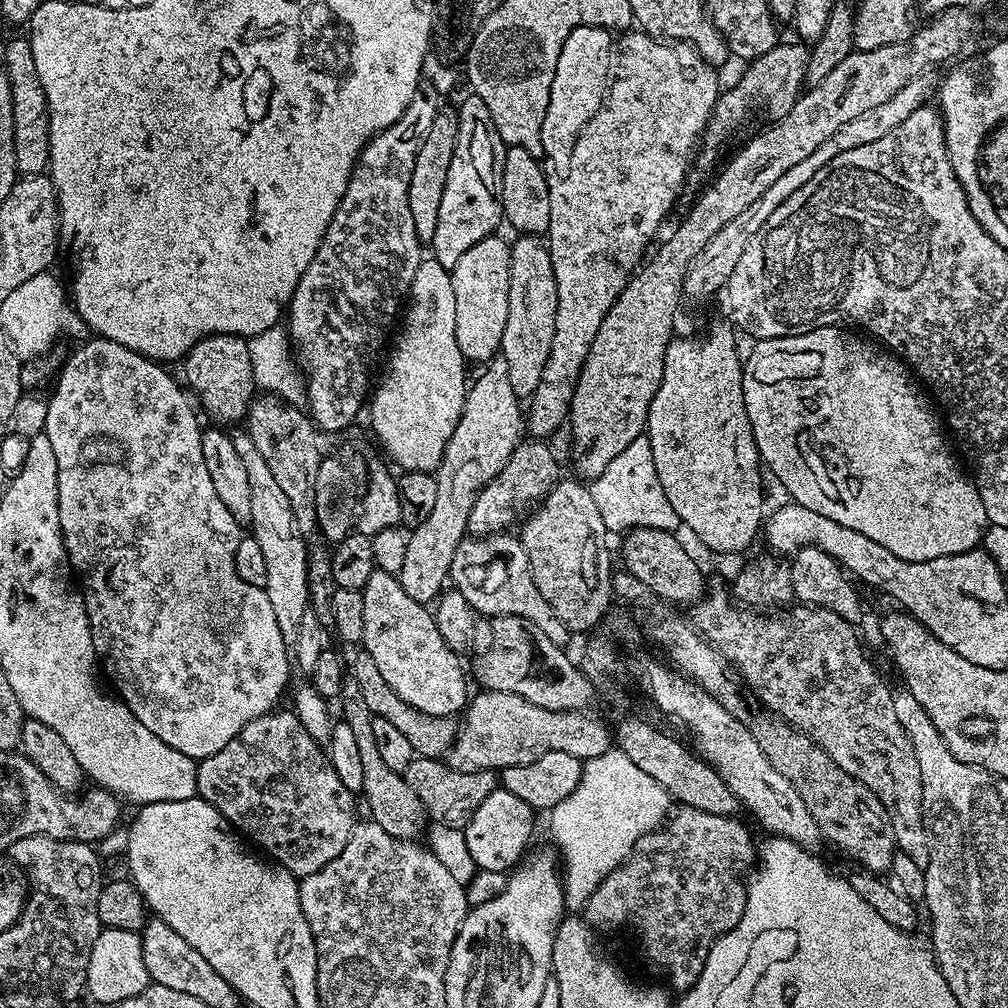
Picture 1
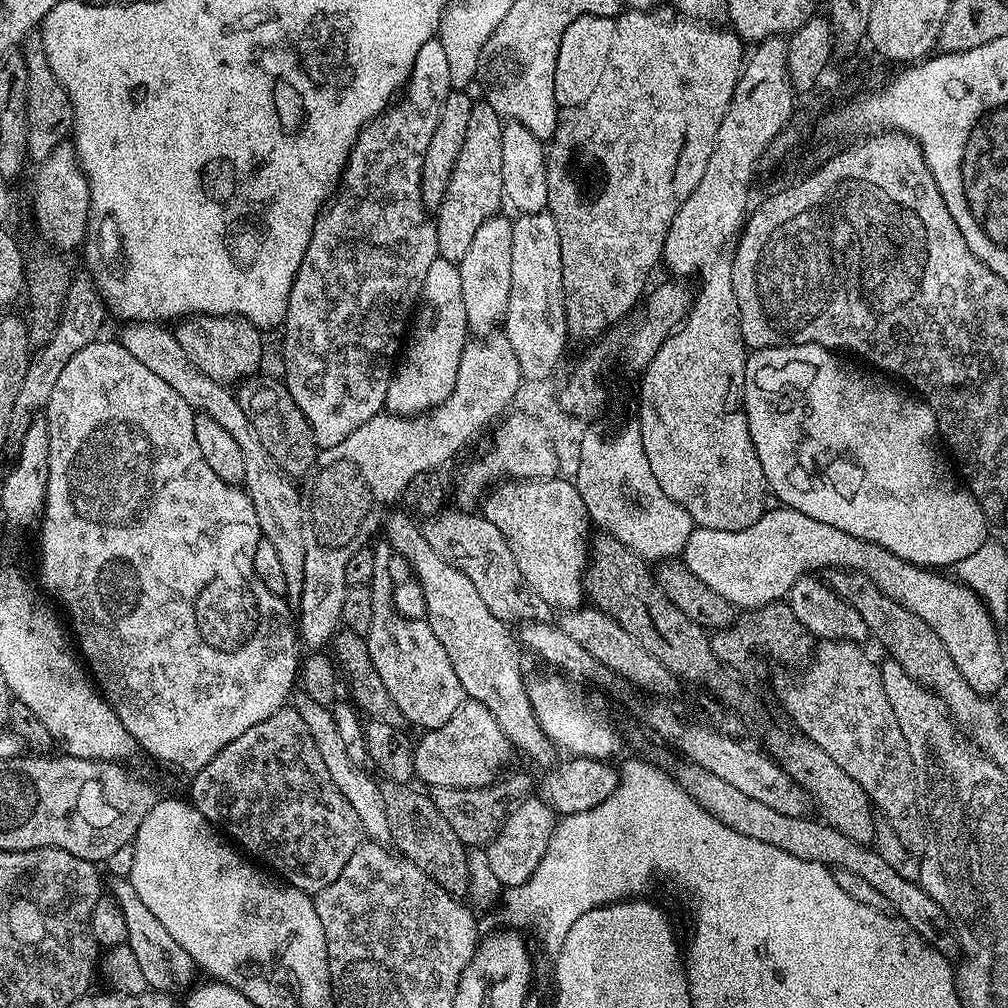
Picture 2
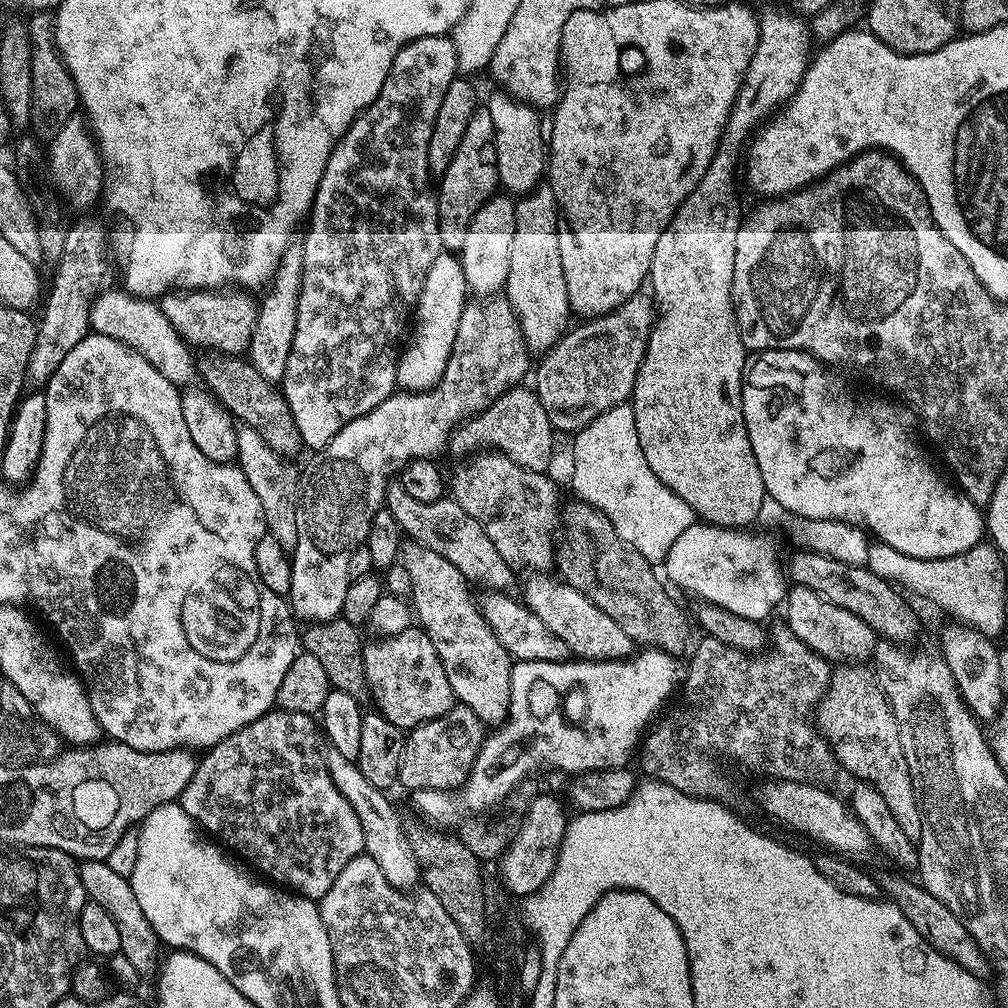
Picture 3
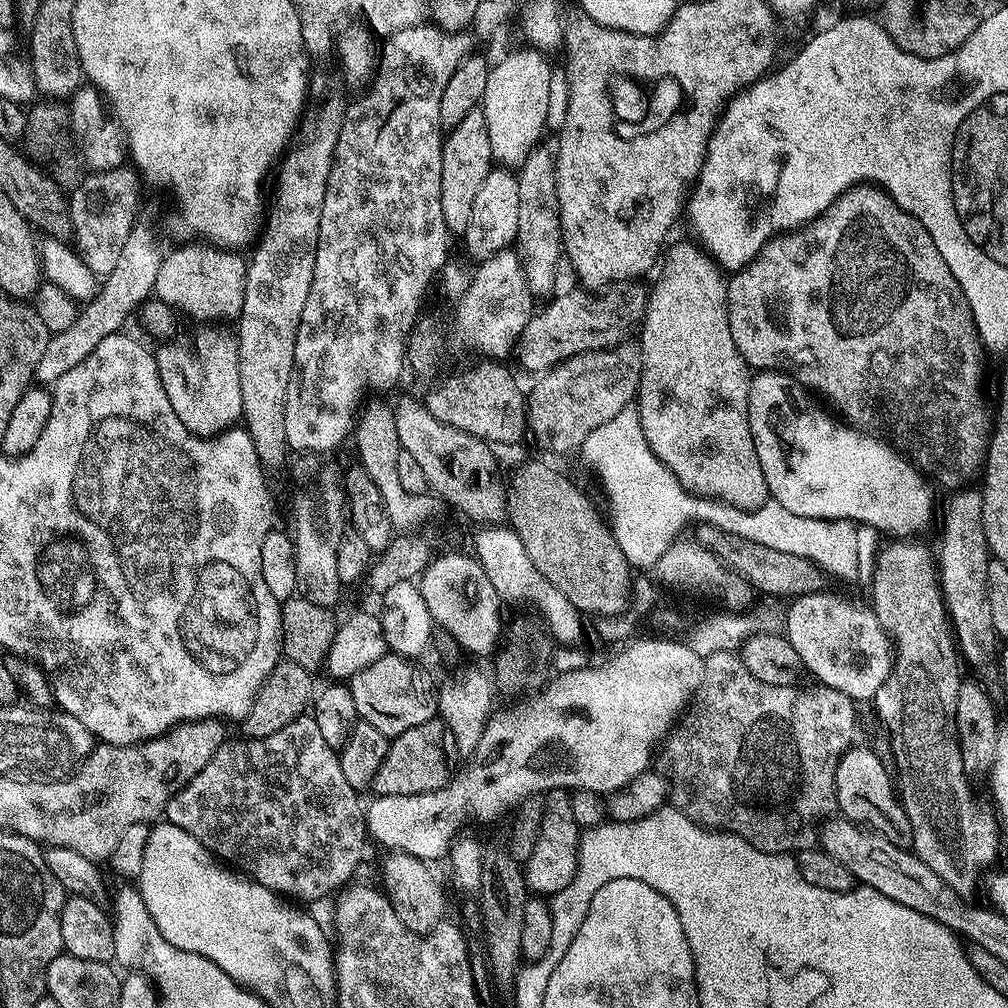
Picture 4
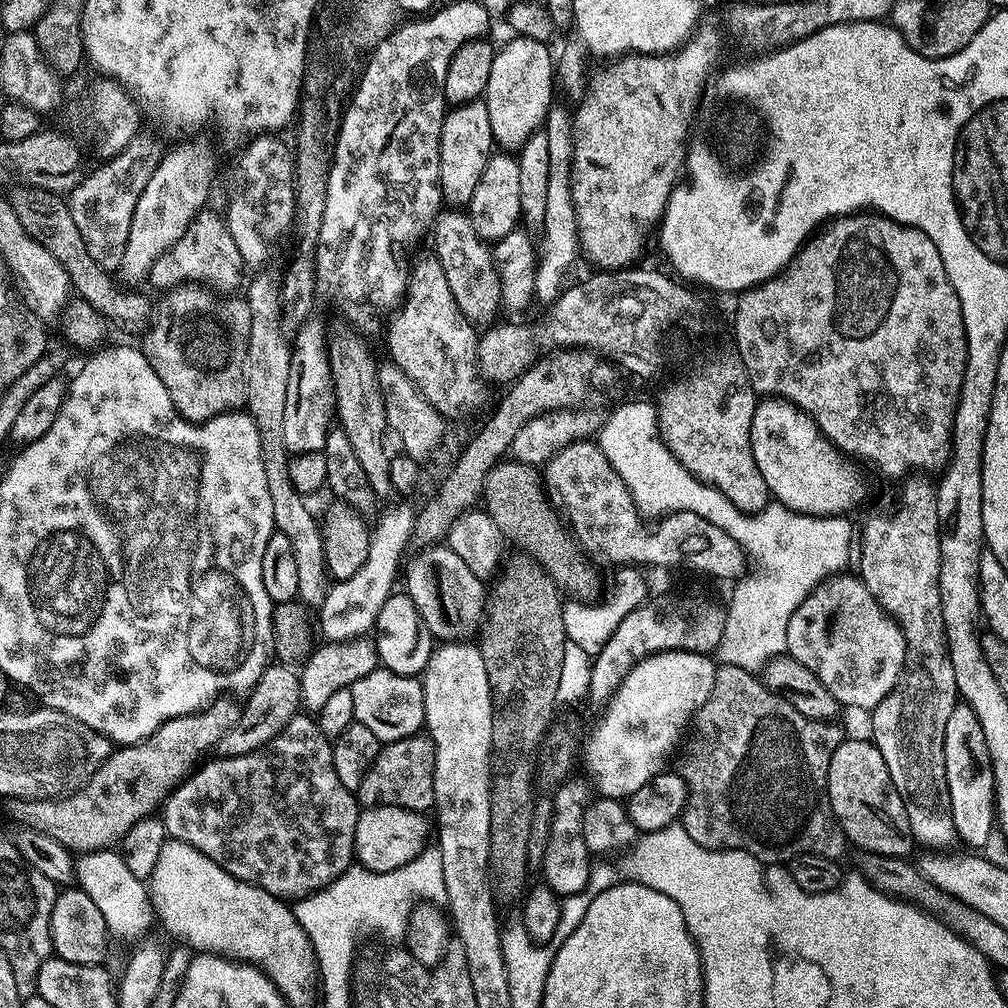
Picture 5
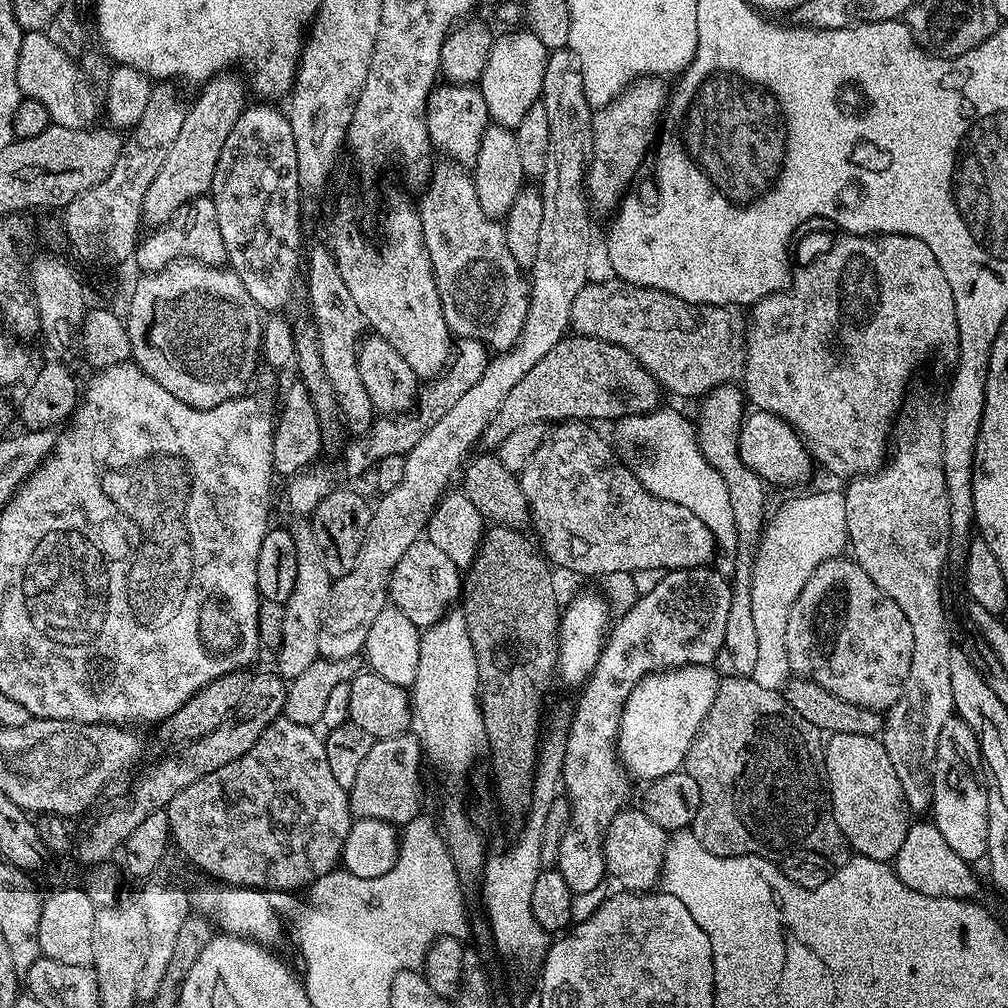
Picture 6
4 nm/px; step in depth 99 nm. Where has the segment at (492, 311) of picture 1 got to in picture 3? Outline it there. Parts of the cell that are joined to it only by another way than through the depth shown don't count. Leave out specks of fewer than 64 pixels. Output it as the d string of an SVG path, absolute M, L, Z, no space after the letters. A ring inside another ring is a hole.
M508 194L491 196L478 214L474 214L474 222L470 222L470 231L466 233L466 243L458 250L469 293L496 294L503 289L510 274L510 246L514 242L515 225L516 200Z

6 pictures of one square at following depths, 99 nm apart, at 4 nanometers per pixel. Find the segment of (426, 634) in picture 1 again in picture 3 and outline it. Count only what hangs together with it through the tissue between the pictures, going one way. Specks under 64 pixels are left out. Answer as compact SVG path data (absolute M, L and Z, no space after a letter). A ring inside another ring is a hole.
M409 630L376 643L363 649L366 688L372 691L375 711L394 722L394 726L411 730L454 707L446 670L434 650L434 642L422 630Z

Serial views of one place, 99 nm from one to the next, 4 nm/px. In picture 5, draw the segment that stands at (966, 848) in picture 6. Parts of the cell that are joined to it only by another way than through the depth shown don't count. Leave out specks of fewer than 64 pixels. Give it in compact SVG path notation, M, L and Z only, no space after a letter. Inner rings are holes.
M958 702L954 706L954 710L950 710L950 718L946 718L944 749L946 750L946 780L957 835L961 841L965 840L969 844L967 846L969 849L983 849L998 820L996 814L996 783L992 773L992 759L987 750L987 740L982 732L982 725L978 720L978 714L968 704Z

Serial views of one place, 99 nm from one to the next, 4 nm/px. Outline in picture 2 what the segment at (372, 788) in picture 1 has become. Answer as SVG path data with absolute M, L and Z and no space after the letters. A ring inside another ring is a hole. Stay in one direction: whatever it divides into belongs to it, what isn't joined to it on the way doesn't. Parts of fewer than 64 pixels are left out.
M383 781L380 793L386 809L387 825L390 826L389 841L395 851L404 859L414 862L418 870L422 870L434 882L460 898L468 890L468 852L466 845L454 834L450 822L442 818L438 806L431 795L419 787L412 788L411 783L400 784ZM424 791L424 792L419 792Z

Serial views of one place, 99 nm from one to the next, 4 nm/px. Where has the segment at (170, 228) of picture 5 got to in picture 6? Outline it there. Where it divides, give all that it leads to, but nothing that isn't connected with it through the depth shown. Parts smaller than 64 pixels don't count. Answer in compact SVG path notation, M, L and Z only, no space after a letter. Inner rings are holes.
M232 74L213 76L203 85L204 90L197 94L196 101L187 105L182 130L178 130L178 138L174 138L174 147L170 154L166 154L166 162L162 162L154 182L150 182L150 190L146 190L142 217L145 225L159 226L168 223L184 205L211 189L219 152L235 120L246 107L245 81L243 84L238 77L228 75Z

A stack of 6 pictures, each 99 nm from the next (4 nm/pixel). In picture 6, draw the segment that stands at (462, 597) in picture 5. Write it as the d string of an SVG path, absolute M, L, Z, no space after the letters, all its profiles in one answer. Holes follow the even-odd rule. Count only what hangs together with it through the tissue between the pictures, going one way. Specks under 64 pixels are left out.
M421 538L412 543L410 550L406 550L406 554L402 554L393 567L388 579L387 595L394 607L410 618L410 622L424 626L430 620L428 612L439 613L451 605L448 604L451 600L461 599L462 572L454 562L450 562L450 558L446 558L446 554L442 554L442 550L438 550L438 546L434 546L434 542Z

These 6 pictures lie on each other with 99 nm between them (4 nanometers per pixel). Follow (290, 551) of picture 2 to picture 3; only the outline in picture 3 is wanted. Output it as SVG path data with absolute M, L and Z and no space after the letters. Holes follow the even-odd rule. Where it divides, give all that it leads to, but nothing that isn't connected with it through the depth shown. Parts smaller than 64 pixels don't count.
M111 288L96 296L89 308L89 327L95 335L114 338L137 350L171 384L186 386L195 379L195 357L189 345L177 334L155 301L133 296L122 288ZM251 430L240 432L235 463L246 474L250 486L254 486L254 494L258 494L258 502L262 502L264 520L268 524L268 532L282 542L289 550L296 546L296 507L300 505L302 472L292 465L293 461L280 456L262 440L262 436Z

